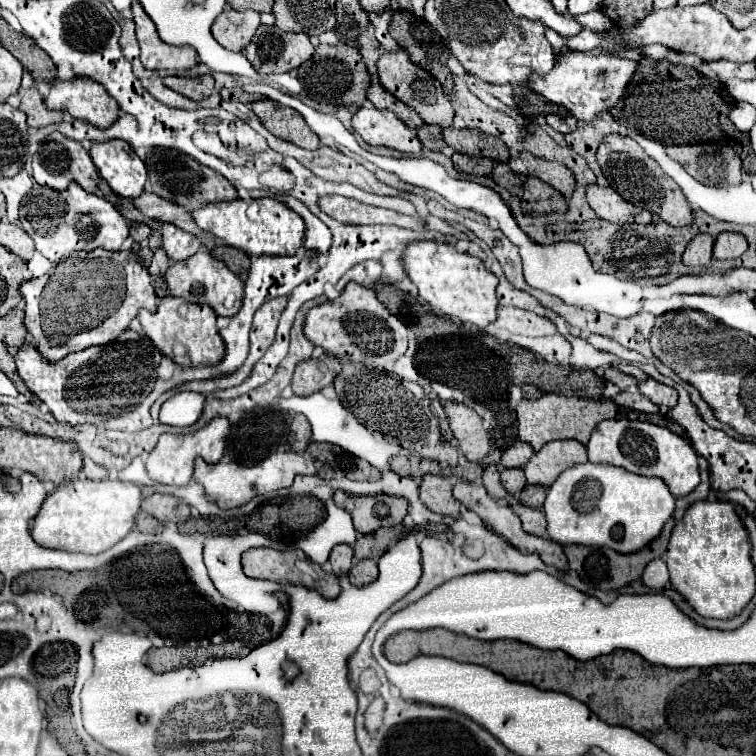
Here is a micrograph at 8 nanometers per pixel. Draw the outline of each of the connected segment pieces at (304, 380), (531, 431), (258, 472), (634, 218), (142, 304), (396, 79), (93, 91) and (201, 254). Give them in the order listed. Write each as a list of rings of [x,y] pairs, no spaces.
[[[327,356],[319,360],[307,360],[297,364],[291,386],[297,396],[309,396],[313,392],[323,390],[325,386],[331,386],[335,376],[341,372],[341,364],[327,364]]]
[[[543,394],[539,400],[521,400],[515,408],[517,412],[517,434],[523,442],[531,444],[533,450],[541,450],[543,444],[551,440],[579,440],[585,444],[587,436],[581,436],[581,426],[595,428],[601,420],[619,418],[619,406],[611,400],[583,400],[577,396],[557,396],[557,394]]]
[[[281,452],[281,454],[273,454],[271,458],[259,462],[257,466],[241,466],[235,462],[219,462],[219,464],[205,464],[203,460],[197,458],[195,462],[195,482],[201,484],[205,488],[205,492],[217,500],[217,504],[221,508],[239,508],[243,504],[247,504],[251,498],[265,494],[265,492],[273,492],[273,490],[281,490],[281,488],[289,488],[295,480],[295,476],[299,474],[307,474],[313,476],[317,474],[315,468],[315,460],[309,454],[297,454],[297,452]]]
[[[589,186],[587,188],[587,202],[589,206],[597,212],[599,218],[607,220],[607,222],[619,222],[619,224],[653,224],[653,214],[649,214],[647,210],[641,210],[629,202],[625,202],[613,188],[603,188],[603,186]]]
[[[93,250],[71,254],[49,274],[23,282],[19,290],[25,298],[23,324],[31,334],[33,346],[47,362],[59,362],[67,354],[91,346],[105,346],[127,330],[139,308],[157,310],[151,276],[133,252]]]
[[[397,50],[397,54],[389,54],[389,52],[383,54],[377,62],[377,70],[379,70],[381,86],[389,94],[393,94],[397,100],[411,106],[423,118],[425,124],[437,124],[437,126],[451,126],[453,124],[455,110],[453,110],[449,98],[445,96],[441,84],[427,70],[413,64],[411,58],[405,54],[405,50]]]
[[[89,78],[51,82],[45,104],[53,110],[69,112],[71,118],[89,122],[101,130],[113,126],[121,114],[117,100],[111,98],[103,86],[97,86],[97,82],[89,82]]]
[[[199,250],[193,258],[185,262],[173,262],[165,274],[165,282],[169,286],[171,296],[185,298],[193,304],[207,304],[211,306],[217,316],[235,316],[243,302],[243,282],[237,274],[233,274],[221,260],[217,260],[211,254],[205,254],[205,250]]]

